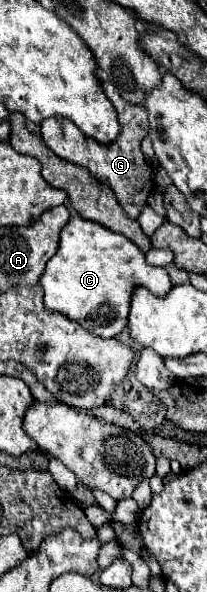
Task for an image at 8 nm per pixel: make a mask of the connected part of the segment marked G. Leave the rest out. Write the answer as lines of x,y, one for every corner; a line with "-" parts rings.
101,81
101,89
105,93
105,97
113,103
113,107
119,113
119,137
113,143
101,145
97,139
87,137
71,119
61,119
61,117
49,117
41,123
41,135
43,141
47,143
47,147
51,147
51,151
59,157
63,157
65,161
71,161
75,165
87,167
91,171
91,175
101,181
103,185
107,185
119,205
123,207
125,213
129,213
129,217
137,217
143,209
143,205
147,203
147,195
151,191
151,167
145,161
145,155
141,151
141,139
147,133
149,121
147,121
147,113
139,107
139,105
129,105
127,101
123,101
115,89
113,83
109,81

